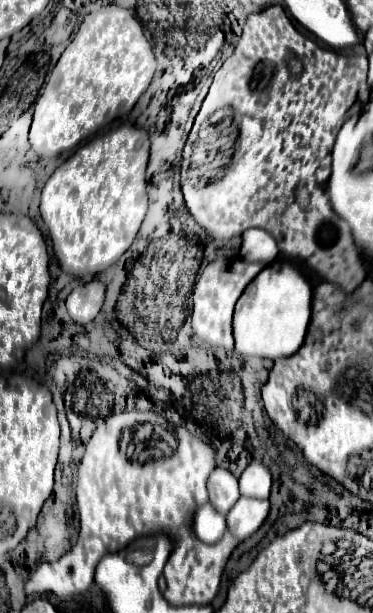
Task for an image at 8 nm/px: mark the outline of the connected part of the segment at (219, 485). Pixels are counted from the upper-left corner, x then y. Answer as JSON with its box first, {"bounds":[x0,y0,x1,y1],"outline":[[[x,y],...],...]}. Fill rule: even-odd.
{"bounds":[207,468,239,530],"outline":[[[215,468],[209,476],[209,482],[207,482],[207,490],[209,490],[209,502],[213,504],[213,508],[217,508],[217,512],[221,512],[225,516],[225,530],[226,530],[226,516],[227,512],[233,508],[235,500],[239,498],[239,488],[237,488],[237,478],[225,470],[225,468]]]}

